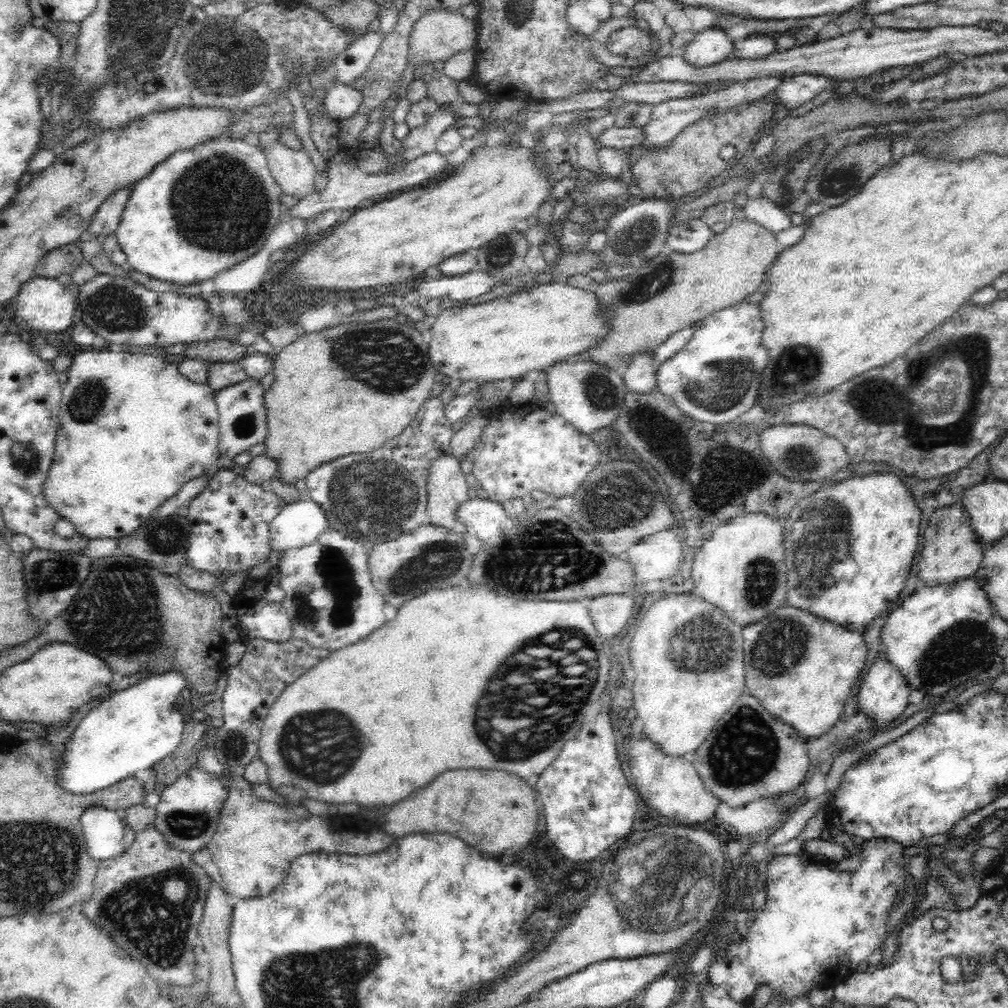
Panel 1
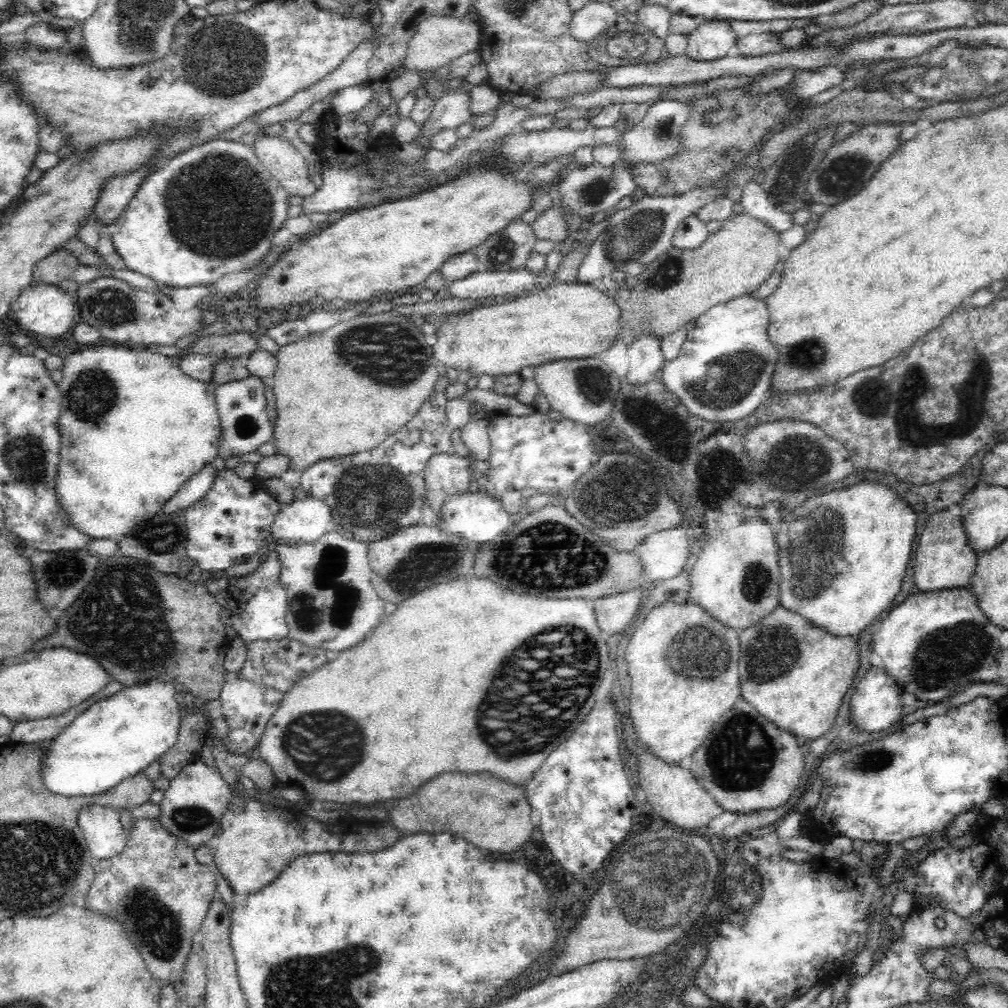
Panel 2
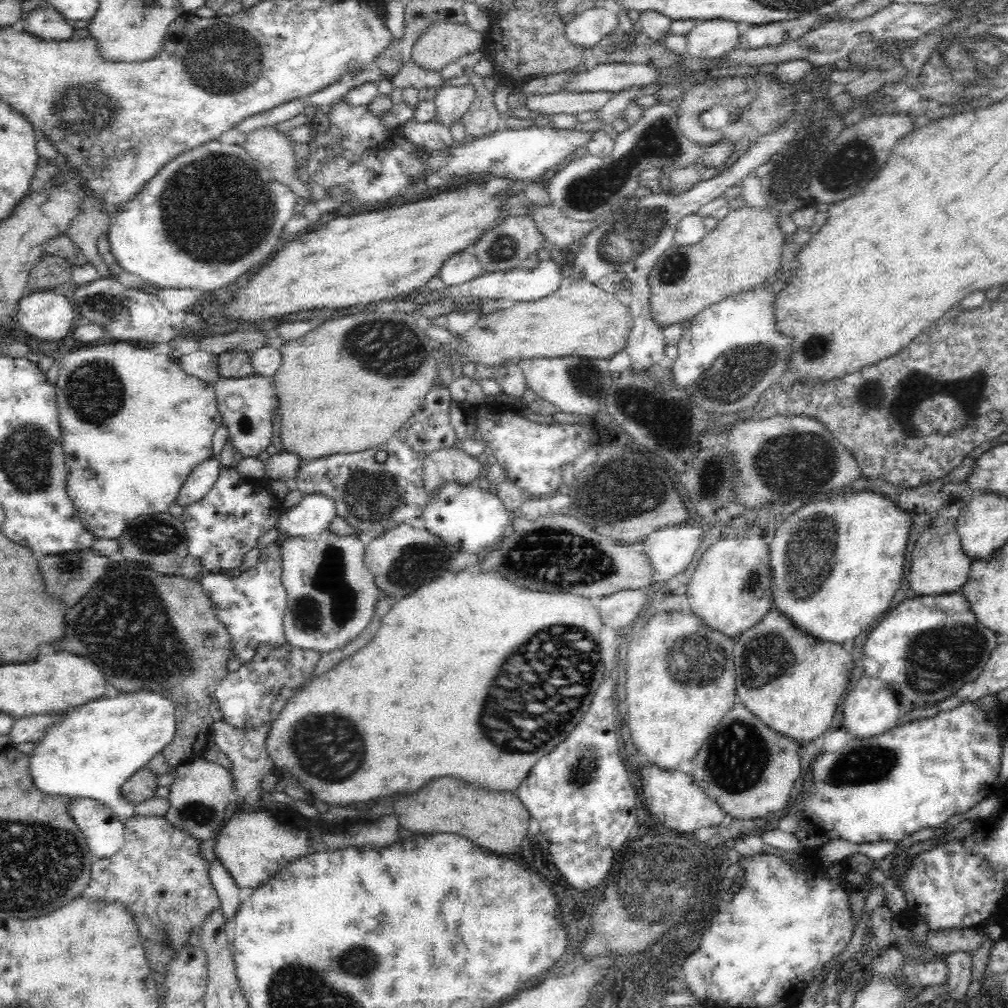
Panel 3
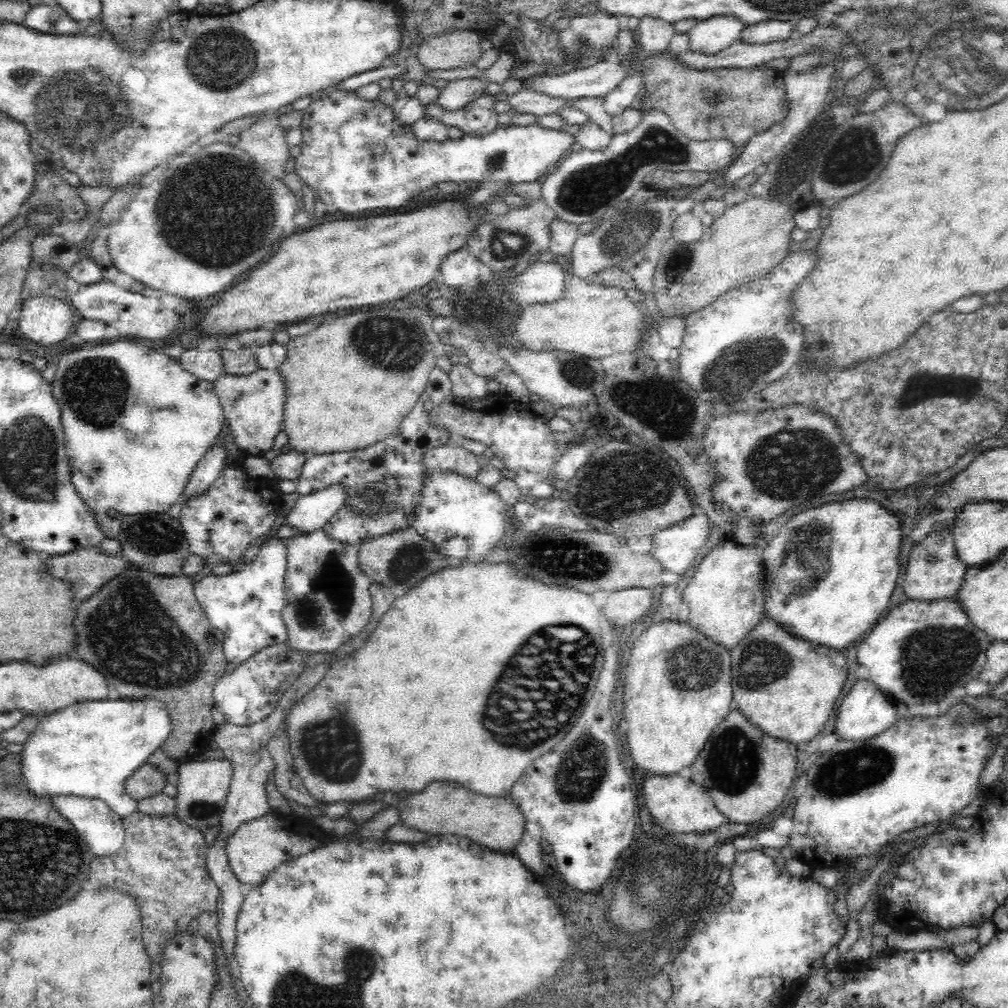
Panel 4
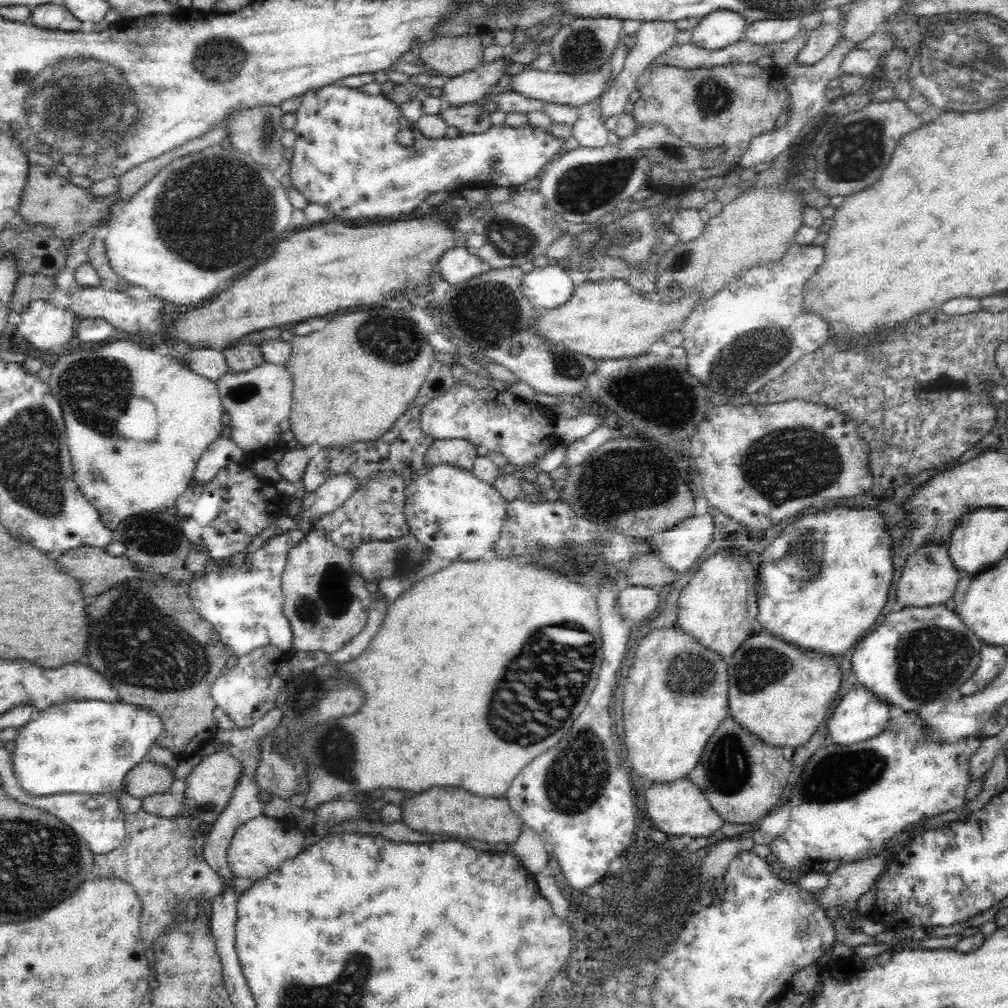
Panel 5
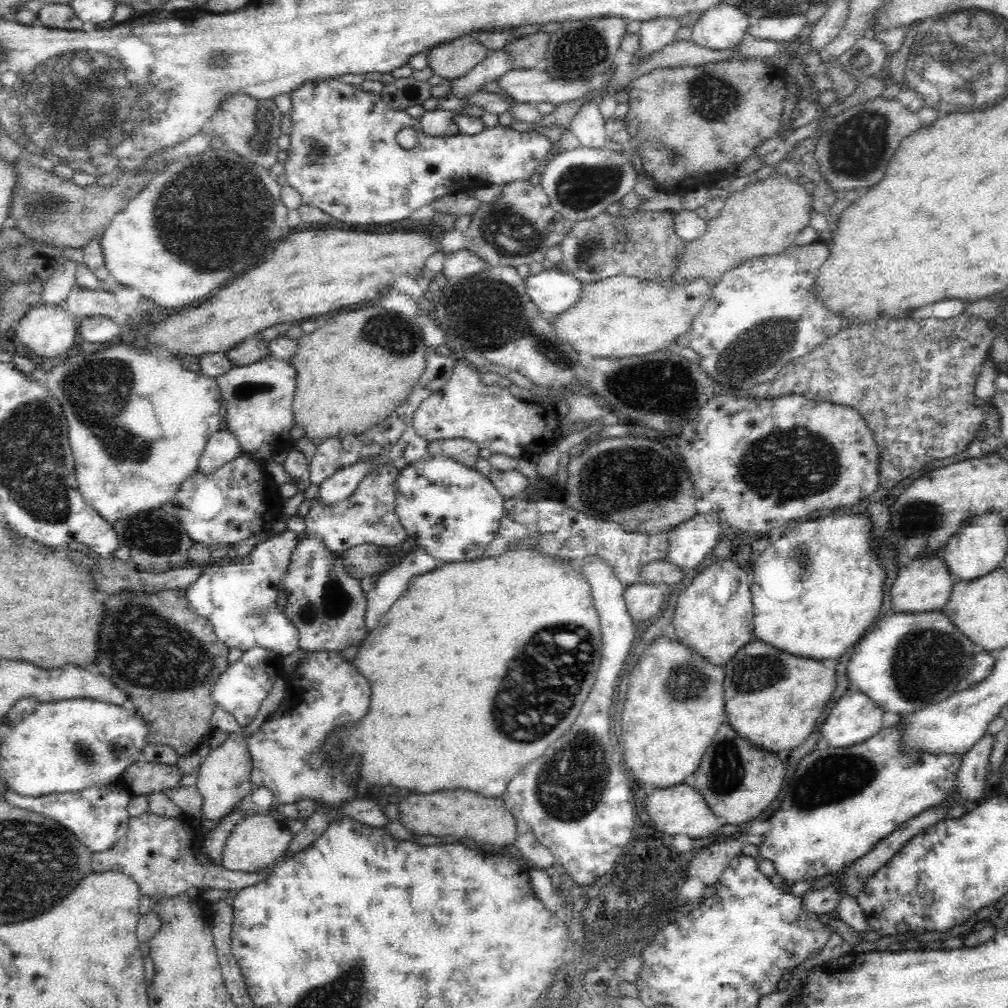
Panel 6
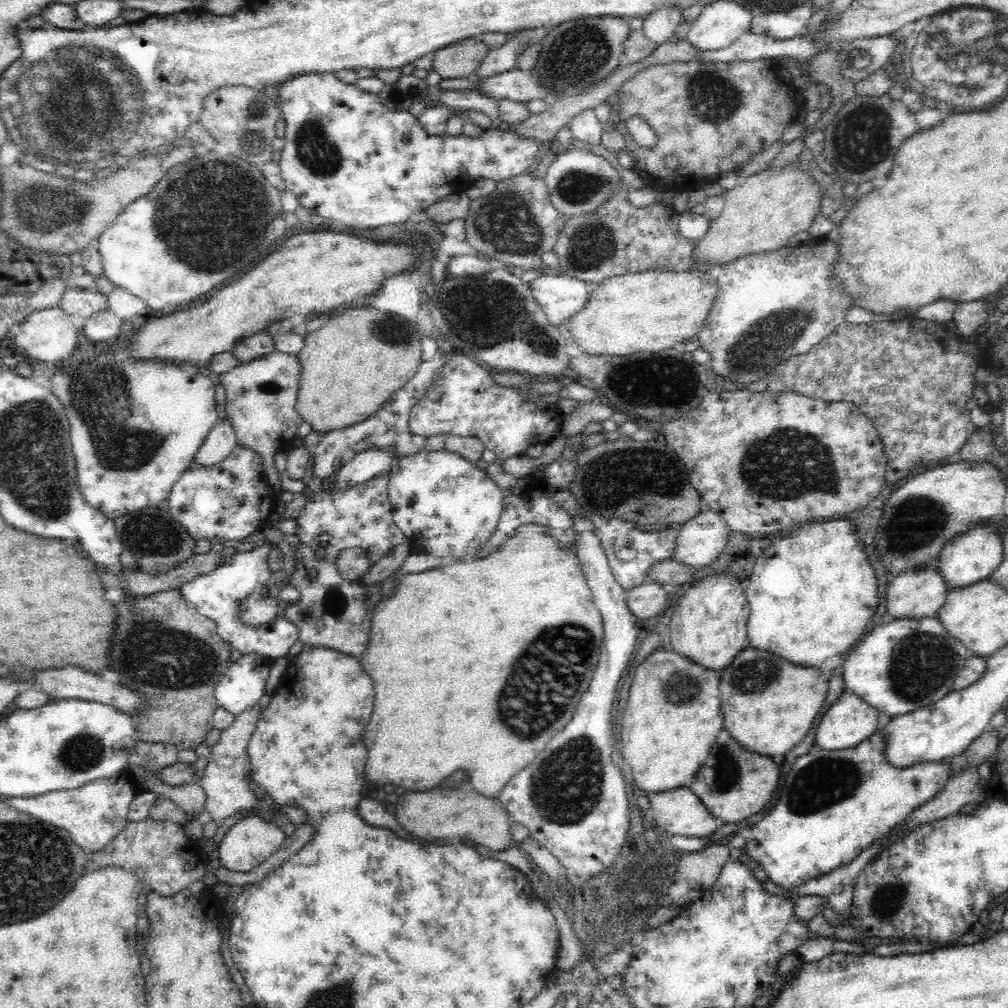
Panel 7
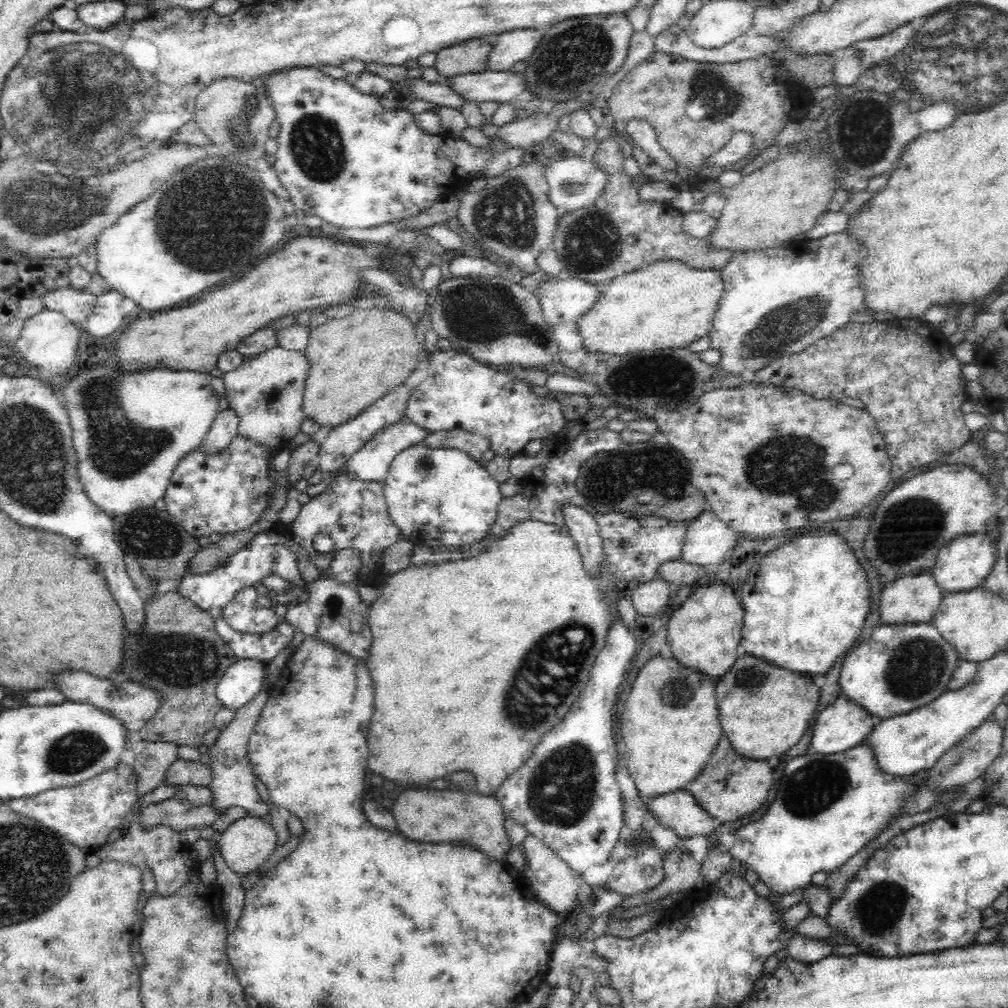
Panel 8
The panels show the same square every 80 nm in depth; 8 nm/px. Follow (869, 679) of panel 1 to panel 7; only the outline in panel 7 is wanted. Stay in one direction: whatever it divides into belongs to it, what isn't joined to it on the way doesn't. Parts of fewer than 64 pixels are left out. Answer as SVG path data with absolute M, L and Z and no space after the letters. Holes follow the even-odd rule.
M845 690L822 716L816 730L816 744L826 751L854 748L877 732L878 717L875 708Z

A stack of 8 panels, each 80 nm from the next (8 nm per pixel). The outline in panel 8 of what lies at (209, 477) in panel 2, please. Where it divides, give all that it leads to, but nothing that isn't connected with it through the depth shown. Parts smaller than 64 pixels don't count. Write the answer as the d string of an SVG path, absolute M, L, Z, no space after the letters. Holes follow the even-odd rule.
M232 410L220 412L207 432L199 450L206 455L213 455L223 451L237 434L238 418Z

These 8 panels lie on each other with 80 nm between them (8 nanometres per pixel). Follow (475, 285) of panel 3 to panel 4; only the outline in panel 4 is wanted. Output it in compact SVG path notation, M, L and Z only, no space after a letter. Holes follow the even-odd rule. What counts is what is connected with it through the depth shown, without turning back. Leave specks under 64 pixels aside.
M539 260L527 265L522 274L512 276L512 280L506 282L506 289L510 289L510 297L514 297L520 307L554 302L562 294L567 277L571 276L566 276L558 263Z

